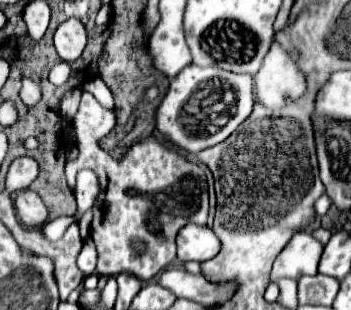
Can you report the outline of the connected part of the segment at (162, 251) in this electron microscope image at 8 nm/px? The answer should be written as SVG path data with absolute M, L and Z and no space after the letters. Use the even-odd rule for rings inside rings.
M83 92L81 106L71 120L71 128L75 130L75 146L79 148L79 158L65 166L69 186L75 188L75 180L71 184L71 176L75 178L75 172L81 168L91 168L97 172L99 186L103 190L103 194L97 196L93 204L95 216L91 222L91 238L99 252L96 273L113 276L119 272L129 272L139 280L151 280L159 270L175 260L177 232L189 222L201 226L207 222L209 196L203 168L185 160L175 150L161 144L155 136L133 144L128 150L128 159L113 160L99 146L99 140L101 132L115 128L115 115L102 108L89 92ZM135 240L145 244L145 252L135 250Z

